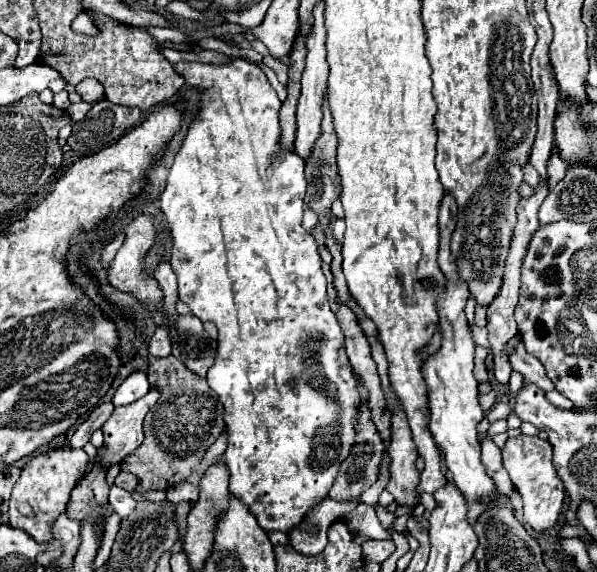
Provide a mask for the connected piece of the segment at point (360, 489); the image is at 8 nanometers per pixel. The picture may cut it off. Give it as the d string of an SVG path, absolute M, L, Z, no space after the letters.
M361 402L361 406L357 408L357 422L355 422L355 428L357 428L357 438L355 438L355 444L353 444L353 450L349 452L349 458L345 458L345 462L341 464L341 470L329 490L329 498L333 500L359 500L361 494L373 484L377 482L377 470L381 468L381 458L383 458L383 442L381 442L381 436L377 434L377 428L373 426L373 420L371 420L371 414L369 414L369 406L367 402Z

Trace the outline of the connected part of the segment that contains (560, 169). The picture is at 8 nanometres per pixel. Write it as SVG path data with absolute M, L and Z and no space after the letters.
M553 152L549 158L549 170L547 170L549 172L549 188L553 188L561 178L565 178L565 170L567 170L565 162L559 158L557 152Z

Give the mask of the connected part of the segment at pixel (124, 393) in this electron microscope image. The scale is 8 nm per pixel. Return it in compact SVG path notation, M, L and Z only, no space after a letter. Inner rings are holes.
M133 372L129 378L125 378L119 388L113 394L113 404L115 406L127 406L139 398L143 398L149 392L149 382L145 372Z

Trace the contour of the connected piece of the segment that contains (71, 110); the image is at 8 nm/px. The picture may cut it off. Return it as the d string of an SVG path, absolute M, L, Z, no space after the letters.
M80 101L78 103L71 104L68 109L67 113L69 114L70 118L74 122L80 122L85 118L87 112L93 107L93 104Z

